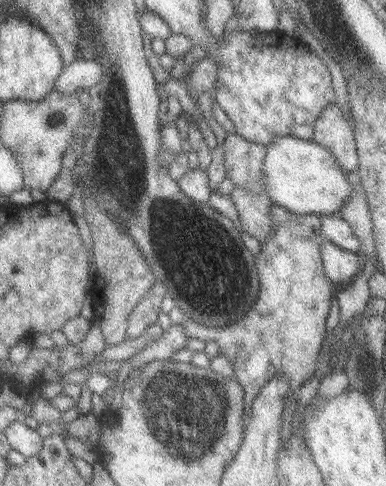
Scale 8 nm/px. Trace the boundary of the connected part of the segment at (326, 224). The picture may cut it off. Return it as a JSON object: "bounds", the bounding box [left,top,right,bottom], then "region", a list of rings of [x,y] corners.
{"bounds":[320,214,359,253],"region":[[[339,214],[321,215],[320,232],[324,239],[350,253],[359,253],[359,242],[353,235],[349,224]]]}

